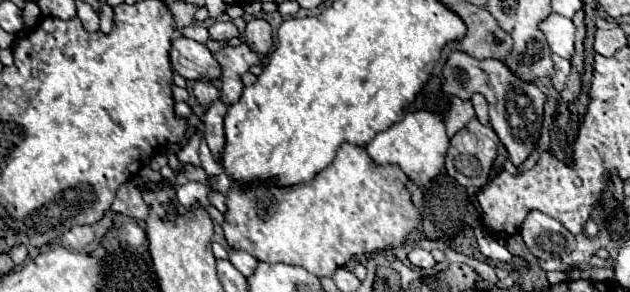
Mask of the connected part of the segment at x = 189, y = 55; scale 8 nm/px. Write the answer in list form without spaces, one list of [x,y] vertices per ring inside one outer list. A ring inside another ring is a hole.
[[[178,36],[172,42],[170,60],[174,70],[188,80],[216,80],[222,76],[222,66],[216,62],[206,44]]]

